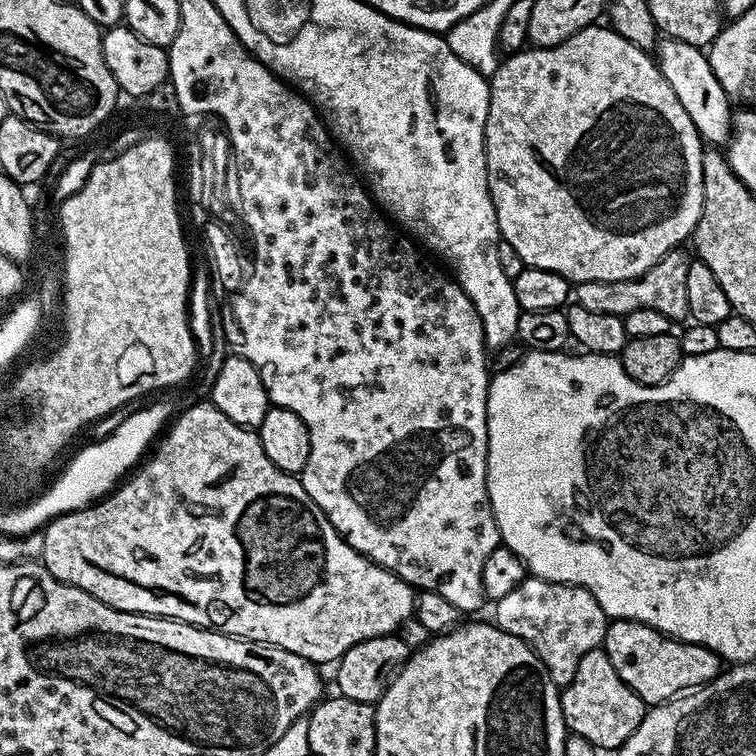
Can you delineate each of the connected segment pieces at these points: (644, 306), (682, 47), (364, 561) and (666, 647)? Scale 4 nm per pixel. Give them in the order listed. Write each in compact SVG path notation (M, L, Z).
M679 247L673 252L667 252L659 262L650 266L646 274L638 278L630 278L622 282L582 282L575 285L575 303L582 305L586 310L594 310L594 314L614 314L624 317L634 314L634 310L658 310L658 314L666 314L670 322L689 319L690 293L686 291L686 277L690 275L690 266L693 257L684 253Z
M664 38L655 49L654 59L666 82L670 82L670 90L678 94L682 110L690 114L690 122L694 122L694 126L700 131L700 139L712 146L727 145L734 131L734 108L728 95L722 90L707 55L701 49L681 40Z
M211 402L196 404L178 416L171 421L162 439L155 445L156 453L154 448L151 455L115 491L105 495L99 502L89 504L87 508L67 512L65 516L57 516L48 521L43 529L42 563L54 578L78 590L86 590L86 594L120 612L136 612L139 616L162 616L166 620L195 624L197 628L209 628L211 632L221 632L223 636L237 636L240 640L273 644L282 650L290 650L290 654L298 654L317 666L339 661L340 656L358 642L393 635L402 622L414 616L417 593L412 585L394 573L387 572L373 560L368 560L362 553L354 551L340 537L338 530L334 530L334 526L312 501L310 494L306 494L300 479L293 473L278 470L278 466L274 466L270 458L266 458L266 450L262 450L262 442L253 429L241 428L239 424L226 418L226 414L222 414L222 410L218 410Z
M612 620L608 625L604 642L604 652L610 658L618 678L642 698L645 705L664 704L677 696L701 688L719 676L722 671L720 655L701 644L687 644L665 636L657 628L651 628L637 620Z

